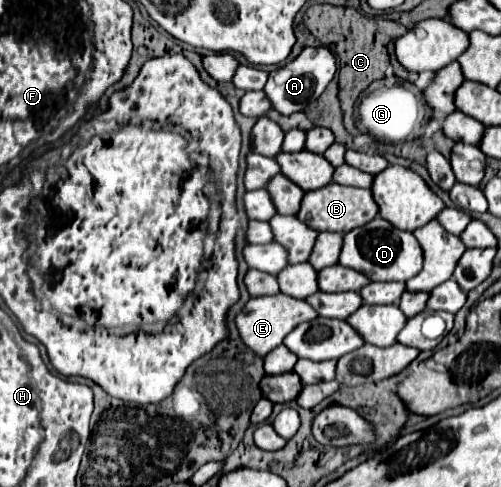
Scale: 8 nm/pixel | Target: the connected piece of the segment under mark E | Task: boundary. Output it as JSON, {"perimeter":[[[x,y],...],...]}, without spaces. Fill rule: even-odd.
{"perimeter":[[[276,293],[276,295],[268,295],[268,297],[254,297],[250,299],[244,309],[234,317],[234,323],[236,323],[236,329],[240,333],[240,339],[242,343],[252,349],[256,355],[264,357],[266,353],[270,353],[274,347],[282,345],[282,339],[298,325],[298,323],[304,323],[304,321],[310,321],[318,317],[318,313],[306,305],[306,301],[302,299],[294,299],[290,295],[282,295],[282,293]]]}

